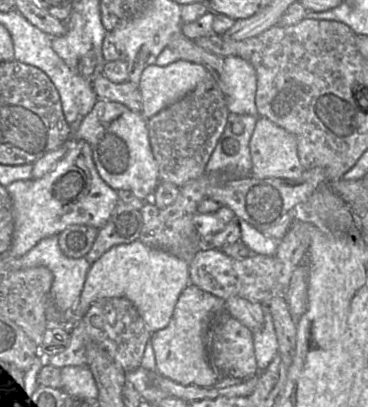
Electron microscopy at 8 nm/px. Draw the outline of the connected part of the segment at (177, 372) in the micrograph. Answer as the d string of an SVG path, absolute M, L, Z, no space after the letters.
M189 284L181 293L167 327L151 334L156 370L184 386L214 386L222 378L210 362L207 331L214 316L226 310L226 300Z

